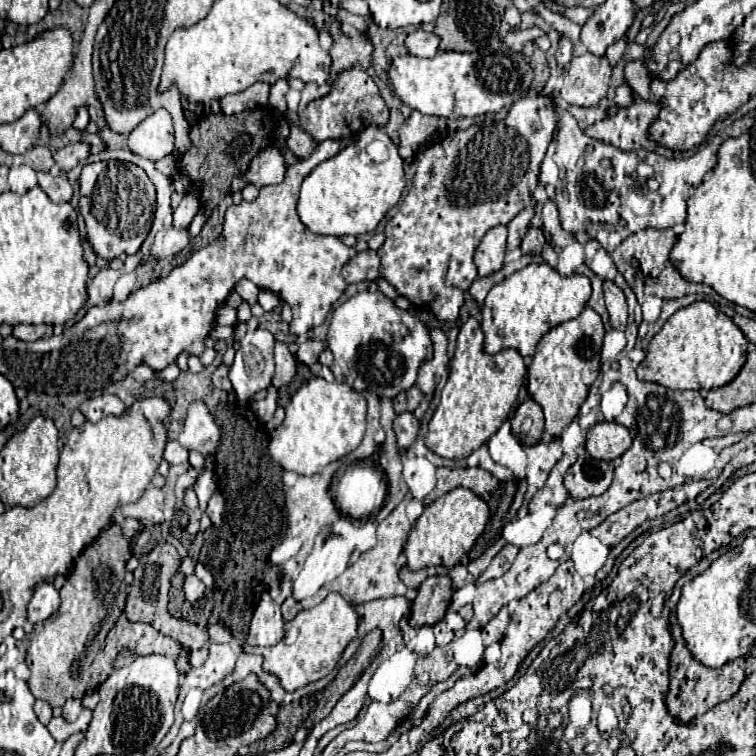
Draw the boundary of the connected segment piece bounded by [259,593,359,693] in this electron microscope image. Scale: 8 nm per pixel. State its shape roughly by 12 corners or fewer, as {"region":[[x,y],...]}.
{"region":[[339,593],[259,649],[287,693],[329,675],[357,637]]}

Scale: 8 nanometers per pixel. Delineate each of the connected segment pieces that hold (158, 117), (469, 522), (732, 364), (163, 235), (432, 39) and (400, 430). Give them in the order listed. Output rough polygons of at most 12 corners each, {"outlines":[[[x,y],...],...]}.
{"outlines":[[[165,109],[143,119],[127,139],[149,161],[173,153],[173,121]],[[457,487],[427,505],[403,549],[407,567],[455,567],[489,519]],[[707,301],[651,339],[637,377],[669,389],[731,383],[741,329]],[[165,227],[151,257],[173,257],[191,241],[189,229]],[[417,29],[407,35],[405,47],[411,55],[437,55],[439,37]],[[413,413],[397,415],[393,431],[399,447],[415,441],[419,421]]]}

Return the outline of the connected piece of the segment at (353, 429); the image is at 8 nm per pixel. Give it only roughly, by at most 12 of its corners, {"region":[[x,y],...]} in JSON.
{"region":[[311,377],[269,453],[299,475],[355,451],[365,397]]}

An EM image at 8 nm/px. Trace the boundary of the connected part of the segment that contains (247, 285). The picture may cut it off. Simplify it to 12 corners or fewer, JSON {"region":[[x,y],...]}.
{"region":[[247,279],[239,281],[235,291],[249,305],[257,303],[259,289]]}

